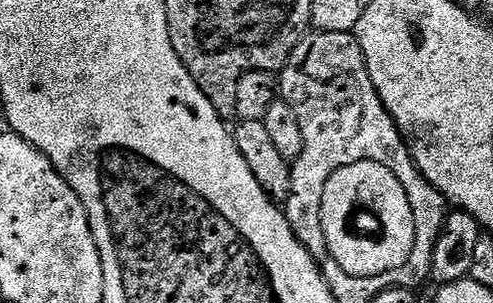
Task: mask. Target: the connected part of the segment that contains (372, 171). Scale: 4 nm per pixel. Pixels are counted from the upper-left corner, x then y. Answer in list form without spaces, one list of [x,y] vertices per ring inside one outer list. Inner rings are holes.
[[[359,161],[334,171],[324,185],[320,203],[321,214],[327,218],[329,215],[330,218],[335,219],[338,223],[334,229],[334,237],[329,236],[327,238],[328,250],[332,256],[332,261],[338,263],[338,267],[342,271],[346,271],[346,275],[358,275],[361,277],[367,271],[398,267],[398,263],[406,262],[406,259],[410,259],[413,249],[417,248],[418,231],[414,227],[414,215],[410,207],[410,199],[402,187],[402,183],[398,183],[394,171],[390,171],[390,167],[382,167],[382,163]],[[364,193],[376,193],[376,197],[364,197]],[[380,193],[384,193],[384,197],[380,197]],[[364,201],[390,202],[391,205],[376,205],[375,220],[377,221],[382,217],[402,216],[402,228],[394,233],[378,233],[378,236],[373,235],[369,241],[364,237],[359,237],[356,233],[351,233],[347,227],[348,220],[352,216],[355,218],[359,214]]]

